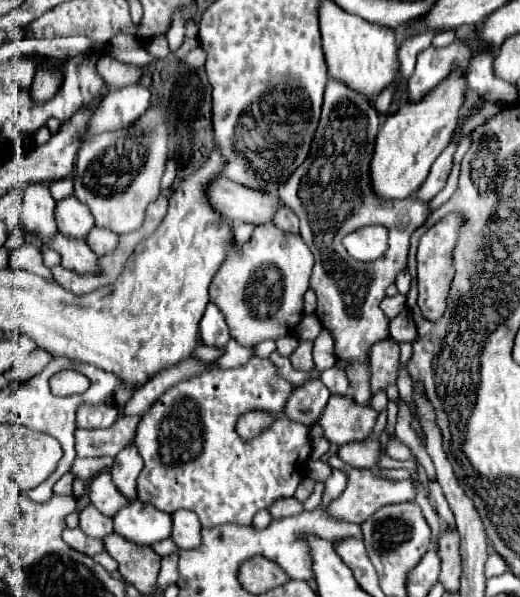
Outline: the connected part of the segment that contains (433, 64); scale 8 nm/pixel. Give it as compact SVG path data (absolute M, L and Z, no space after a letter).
M452 42L446 48L426 48L418 54L416 70L408 82L410 100L420 100L432 88L436 88L444 76L448 76L454 68L468 70L470 48L464 42Z

